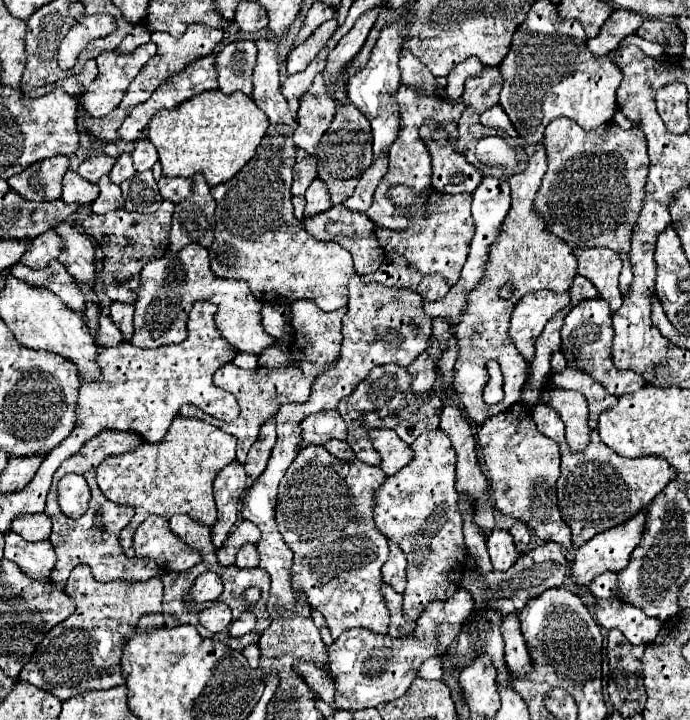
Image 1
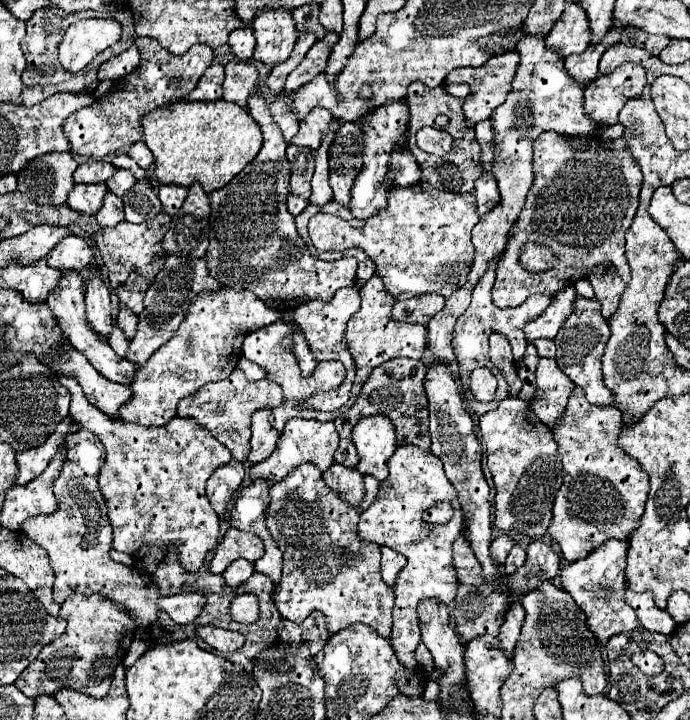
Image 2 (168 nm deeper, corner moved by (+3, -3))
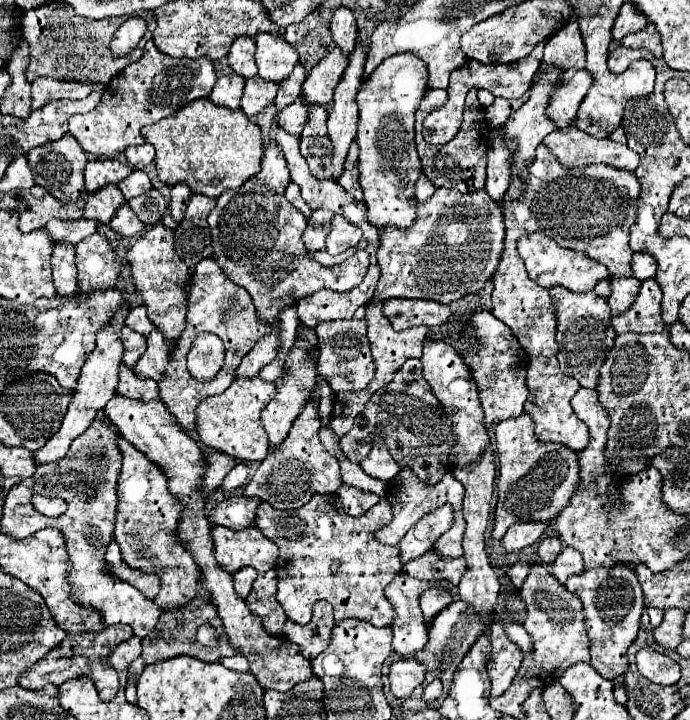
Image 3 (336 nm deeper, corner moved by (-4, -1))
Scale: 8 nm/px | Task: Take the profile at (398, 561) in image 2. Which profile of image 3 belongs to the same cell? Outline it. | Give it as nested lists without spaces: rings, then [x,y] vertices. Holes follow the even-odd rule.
[[[442,505],[432,513],[426,513],[398,543],[400,547],[400,563],[406,565],[408,561],[422,557],[430,551],[432,541],[436,541],[442,533],[446,533],[454,525],[454,509],[452,505]]]

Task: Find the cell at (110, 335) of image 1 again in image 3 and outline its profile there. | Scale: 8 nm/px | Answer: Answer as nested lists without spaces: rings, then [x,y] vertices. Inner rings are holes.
[[[124,327],[120,331],[120,337],[122,337],[122,345],[124,345],[124,357],[122,357],[122,361],[128,367],[134,367],[136,361],[138,361],[138,357],[146,349],[146,337],[140,335],[140,333],[136,333],[136,331],[132,331],[132,329],[128,329],[128,327]]]

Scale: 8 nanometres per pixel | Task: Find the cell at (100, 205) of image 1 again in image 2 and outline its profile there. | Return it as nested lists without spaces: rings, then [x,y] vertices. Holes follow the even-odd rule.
[[[107,193],[105,203],[99,209],[99,213],[95,215],[95,219],[97,219],[97,223],[101,227],[115,227],[115,225],[119,225],[125,219],[125,215],[123,215],[123,201],[117,195]]]

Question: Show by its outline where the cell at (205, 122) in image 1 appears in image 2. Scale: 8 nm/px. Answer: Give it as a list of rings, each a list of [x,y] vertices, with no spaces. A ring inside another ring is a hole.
[[[219,99],[215,103],[207,101],[181,101],[167,107],[159,107],[145,115],[141,121],[143,141],[151,149],[155,157],[155,177],[159,183],[175,183],[183,187],[191,187],[193,183],[201,183],[205,193],[225,187],[247,163],[251,163],[261,149],[261,131],[253,117],[239,105]]]

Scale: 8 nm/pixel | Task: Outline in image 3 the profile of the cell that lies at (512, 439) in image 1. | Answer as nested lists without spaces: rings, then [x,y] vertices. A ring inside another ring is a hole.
[[[528,413],[496,425],[498,453],[498,505],[492,537],[502,539],[506,529],[524,521],[552,521],[568,505],[578,487],[578,457],[562,443],[544,443],[534,433],[534,419]]]

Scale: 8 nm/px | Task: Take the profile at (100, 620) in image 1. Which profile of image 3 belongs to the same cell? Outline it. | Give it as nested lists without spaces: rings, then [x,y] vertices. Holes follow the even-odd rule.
[[[114,625],[114,627],[102,629],[98,633],[90,633],[90,631],[88,633],[68,633],[66,639],[62,641],[62,645],[54,647],[42,661],[34,663],[34,667],[30,667],[30,669],[26,669],[26,673],[22,673],[22,677],[18,679],[18,685],[24,689],[36,691],[48,683],[62,685],[68,679],[88,677],[94,681],[100,697],[110,699],[118,691],[118,673],[108,665],[108,657],[122,641],[128,641],[132,635],[134,633],[128,625]]]

